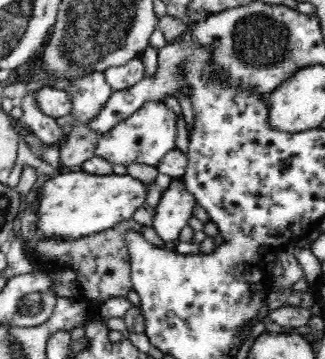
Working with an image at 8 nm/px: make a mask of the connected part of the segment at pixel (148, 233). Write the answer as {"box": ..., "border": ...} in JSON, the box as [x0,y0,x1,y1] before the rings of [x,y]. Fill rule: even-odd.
{"box":[31,219,165,317],"border":[[[134,219],[121,221],[115,224],[113,228],[103,232],[81,237],[77,240],[59,241],[57,239],[43,239],[43,237],[35,244],[35,248],[31,248],[31,256],[38,255],[52,256],[58,262],[66,262],[66,268],[73,269],[76,272],[78,282],[80,283],[80,294],[88,303],[90,317],[100,314],[99,305],[104,300],[111,297],[126,297],[132,290],[129,252],[127,251],[124,233],[129,229],[140,232],[147,242],[151,242],[155,247],[165,248],[165,242],[159,238],[157,231],[150,226],[143,226]]]}

